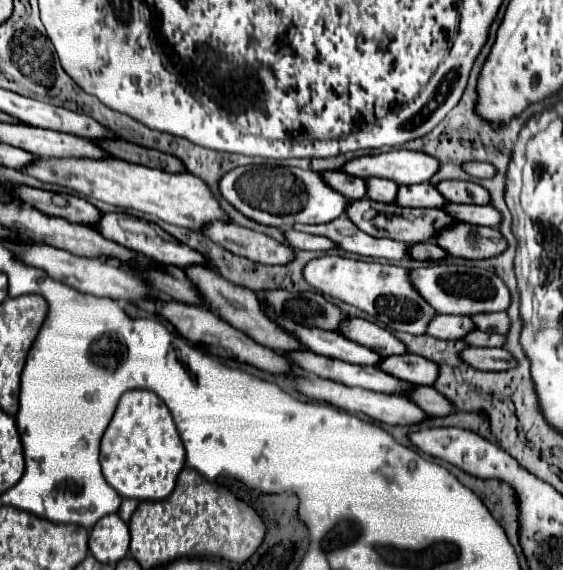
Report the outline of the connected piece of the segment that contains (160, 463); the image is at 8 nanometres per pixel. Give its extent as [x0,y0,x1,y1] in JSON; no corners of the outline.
[99,390,185,500]

